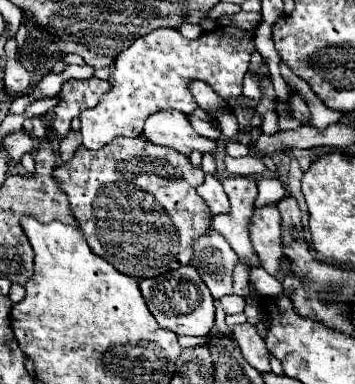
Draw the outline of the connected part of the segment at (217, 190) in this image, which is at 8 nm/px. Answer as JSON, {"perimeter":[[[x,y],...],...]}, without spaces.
{"perimeter":[[[205,175],[205,183],[197,189],[197,193],[199,193],[199,195],[203,197],[203,201],[207,203],[211,217],[231,211],[229,199],[227,199],[227,195],[225,195],[225,191],[223,191],[223,185],[221,185],[221,181],[219,181],[215,175]]]}

